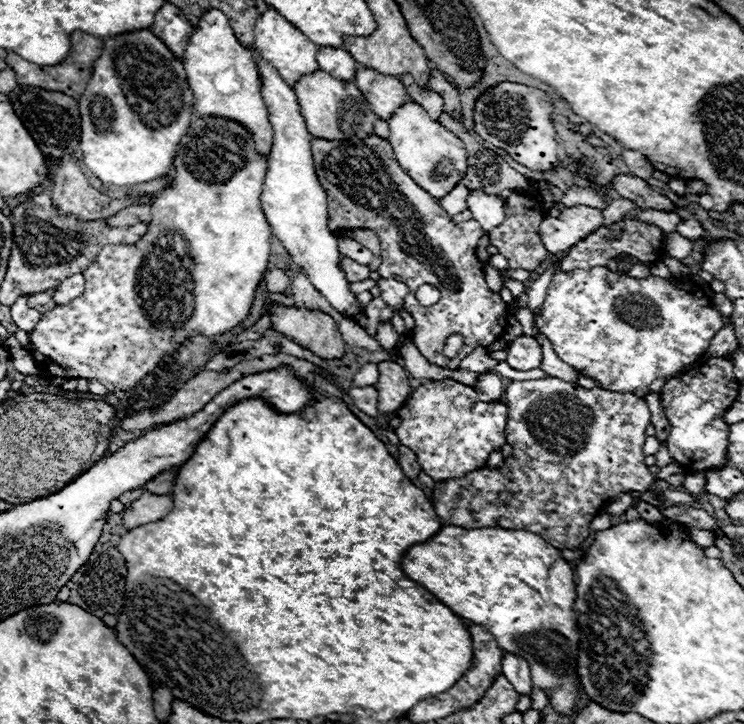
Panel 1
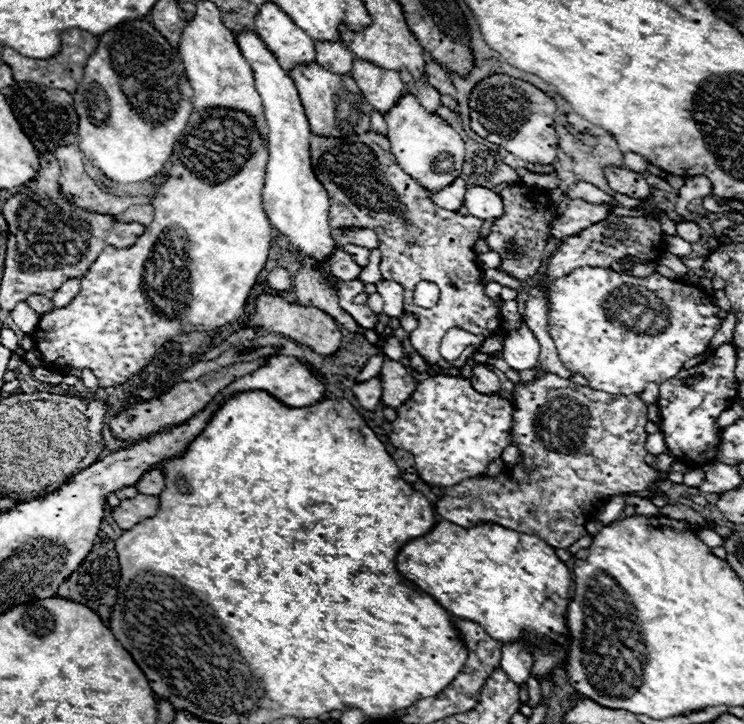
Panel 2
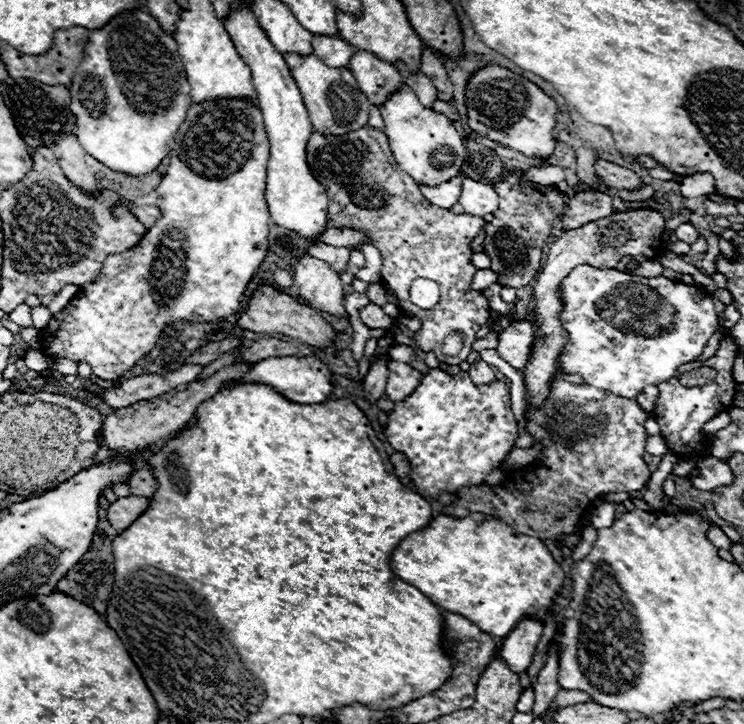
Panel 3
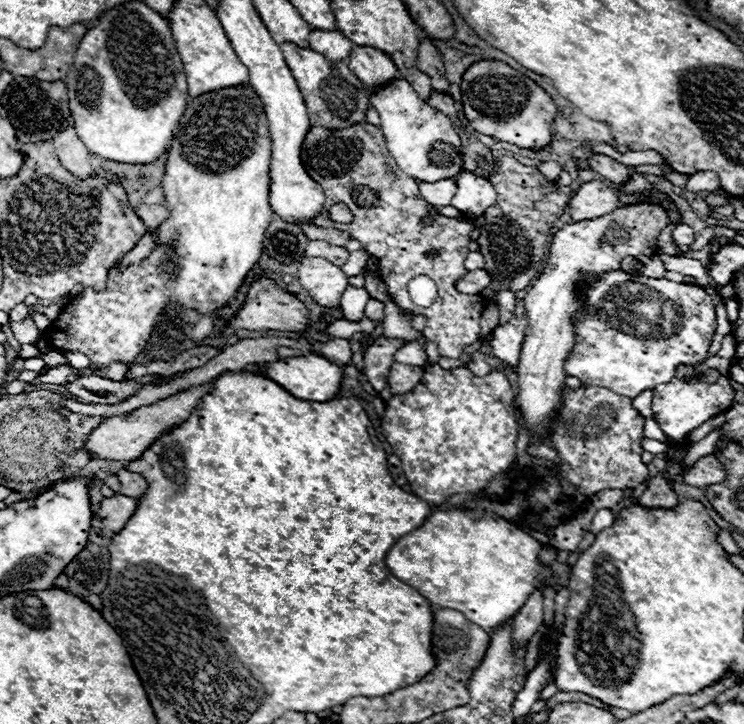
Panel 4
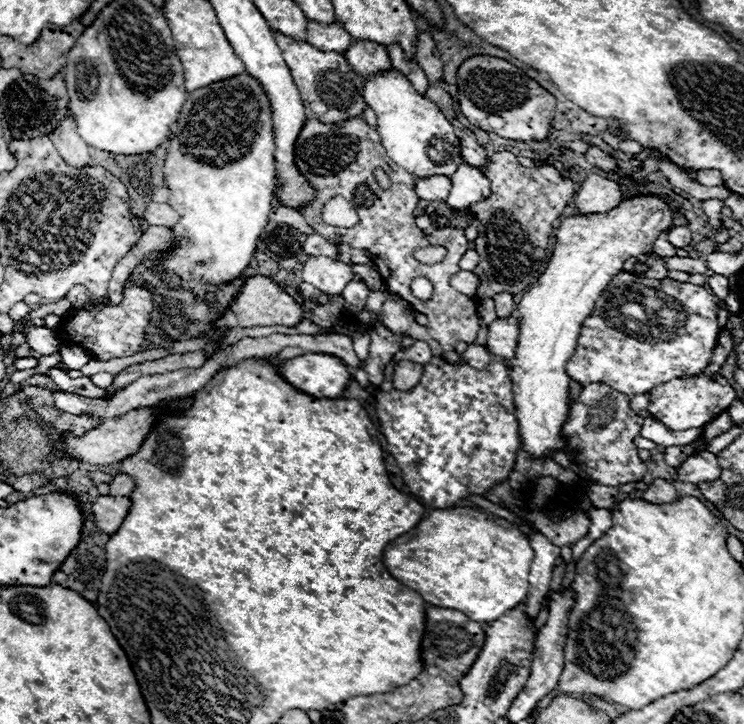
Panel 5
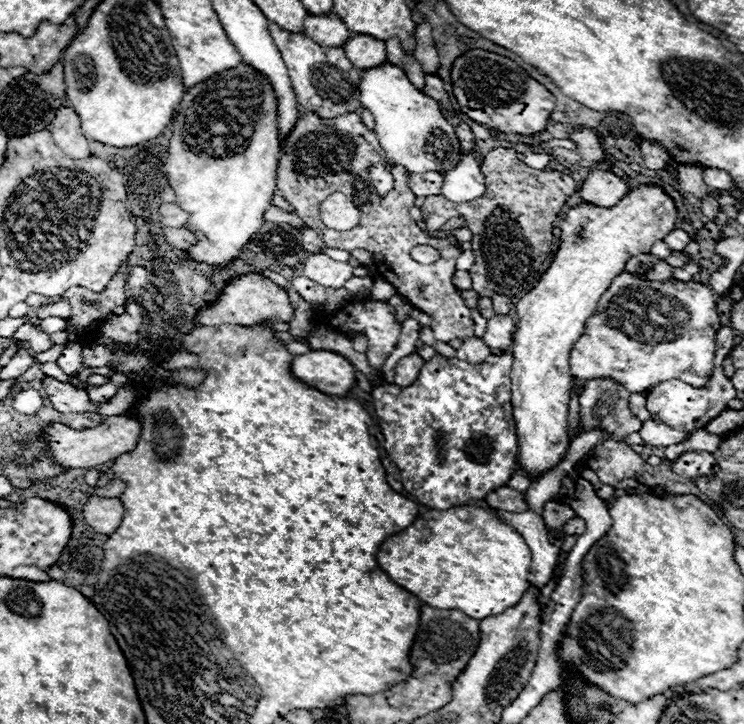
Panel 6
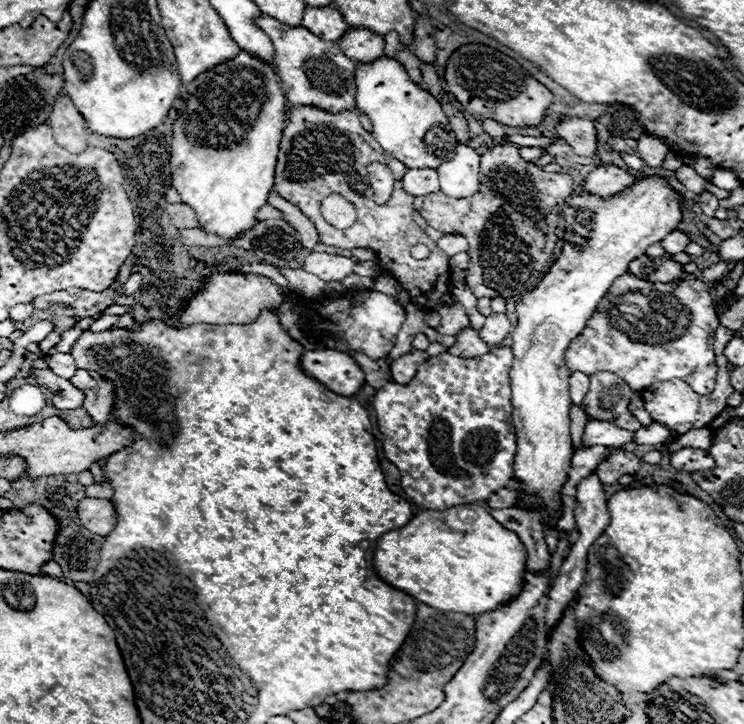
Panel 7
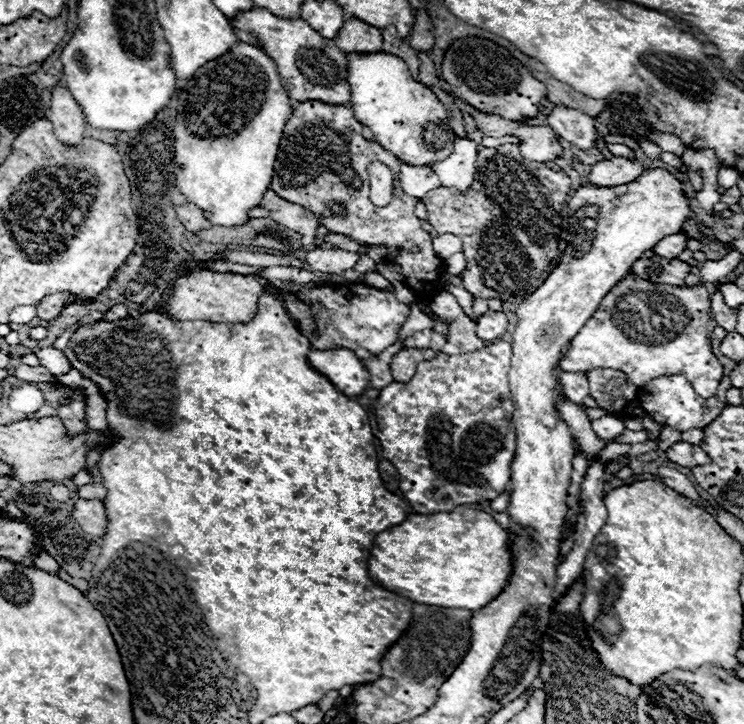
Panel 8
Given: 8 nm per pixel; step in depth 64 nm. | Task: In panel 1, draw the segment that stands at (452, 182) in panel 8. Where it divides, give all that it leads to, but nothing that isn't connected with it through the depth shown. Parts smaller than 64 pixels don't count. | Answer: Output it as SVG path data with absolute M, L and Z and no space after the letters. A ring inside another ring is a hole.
M470 190L466 204L472 216L482 224L486 232L490 232L504 220L504 200L498 196L490 196L480 190Z

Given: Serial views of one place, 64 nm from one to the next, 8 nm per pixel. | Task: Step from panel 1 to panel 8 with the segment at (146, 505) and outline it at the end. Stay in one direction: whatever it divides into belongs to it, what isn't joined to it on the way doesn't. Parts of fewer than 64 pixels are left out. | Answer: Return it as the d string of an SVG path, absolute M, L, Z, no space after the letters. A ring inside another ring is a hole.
M78 500L74 506L74 520L92 536L104 536L106 510L102 500Z

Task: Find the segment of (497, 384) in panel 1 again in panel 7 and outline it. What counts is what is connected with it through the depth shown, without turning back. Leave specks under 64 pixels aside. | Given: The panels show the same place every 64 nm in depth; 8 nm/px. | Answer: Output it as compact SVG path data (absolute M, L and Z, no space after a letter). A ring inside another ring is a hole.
M472 326L462 328L454 338L456 338L456 342L446 348L446 352L450 352L452 356L474 358L474 356L486 354L486 350L488 350L488 344L482 342L482 338L478 336L478 332Z

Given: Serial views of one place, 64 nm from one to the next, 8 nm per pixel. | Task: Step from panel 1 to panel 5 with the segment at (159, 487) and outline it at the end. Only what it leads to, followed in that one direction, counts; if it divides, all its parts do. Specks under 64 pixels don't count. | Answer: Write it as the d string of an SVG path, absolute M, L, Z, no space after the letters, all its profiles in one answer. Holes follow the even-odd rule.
M116 474L108 488L110 488L108 490L108 496L128 496L134 490L134 482L130 480L130 476Z

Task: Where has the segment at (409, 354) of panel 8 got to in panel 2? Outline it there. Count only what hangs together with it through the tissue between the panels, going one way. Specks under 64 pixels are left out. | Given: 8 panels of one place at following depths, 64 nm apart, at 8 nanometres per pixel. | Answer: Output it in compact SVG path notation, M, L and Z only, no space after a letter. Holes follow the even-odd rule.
M386 358L382 364L382 384L382 404L392 408L404 404L418 386L412 370L390 358Z

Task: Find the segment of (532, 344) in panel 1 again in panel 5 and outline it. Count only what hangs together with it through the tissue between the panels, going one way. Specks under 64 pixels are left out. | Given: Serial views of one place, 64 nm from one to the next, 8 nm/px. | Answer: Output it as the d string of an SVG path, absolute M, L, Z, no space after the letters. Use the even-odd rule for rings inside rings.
M508 316L508 318L496 318L488 326L488 340L486 346L490 354L500 356L504 360L512 360L516 352L516 340L518 340L518 320Z

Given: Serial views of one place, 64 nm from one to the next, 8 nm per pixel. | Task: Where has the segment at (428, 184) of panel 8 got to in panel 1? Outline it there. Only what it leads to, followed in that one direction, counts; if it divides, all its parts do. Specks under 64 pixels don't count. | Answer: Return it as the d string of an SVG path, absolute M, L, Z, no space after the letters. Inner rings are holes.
M458 182L446 196L442 196L438 200L438 204L448 212L448 214L460 214L464 208L466 208L466 198L468 198L468 188Z

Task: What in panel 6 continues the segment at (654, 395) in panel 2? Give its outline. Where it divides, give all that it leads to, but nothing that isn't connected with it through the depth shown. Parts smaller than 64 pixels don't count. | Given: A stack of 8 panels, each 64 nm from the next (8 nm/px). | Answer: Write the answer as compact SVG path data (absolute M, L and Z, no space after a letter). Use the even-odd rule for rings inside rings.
M632 394L630 396L630 410L642 422L646 422L650 418L650 412L646 410L646 398L644 398L644 394Z

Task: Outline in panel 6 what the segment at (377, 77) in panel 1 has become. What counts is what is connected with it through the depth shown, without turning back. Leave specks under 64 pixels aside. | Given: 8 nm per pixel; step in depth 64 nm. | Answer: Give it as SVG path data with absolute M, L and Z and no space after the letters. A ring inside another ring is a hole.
M352 34L350 40L346 42L346 46L342 46L342 48L344 48L348 60L360 70L378 66L386 60L384 42L368 36L368 34Z

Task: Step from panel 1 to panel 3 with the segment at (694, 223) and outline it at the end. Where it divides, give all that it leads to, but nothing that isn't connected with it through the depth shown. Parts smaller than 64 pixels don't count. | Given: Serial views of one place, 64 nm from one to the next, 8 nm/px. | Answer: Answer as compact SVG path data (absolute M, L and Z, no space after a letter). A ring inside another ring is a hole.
M680 224L676 230L674 230L674 234L676 234L676 240L680 240L680 242L686 242L686 244L692 244L692 242L696 242L696 238L698 238L698 232L696 232L696 228L692 226L692 224Z

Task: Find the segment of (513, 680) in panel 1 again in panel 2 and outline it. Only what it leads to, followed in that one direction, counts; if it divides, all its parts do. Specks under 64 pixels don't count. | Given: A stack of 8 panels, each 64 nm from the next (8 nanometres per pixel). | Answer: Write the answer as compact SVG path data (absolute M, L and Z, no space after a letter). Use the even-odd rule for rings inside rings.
M522 642L502 644L500 666L518 686L522 686L528 680L532 664L534 664L534 658L532 658L530 650Z

